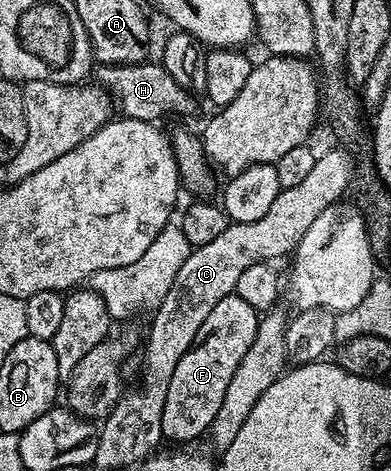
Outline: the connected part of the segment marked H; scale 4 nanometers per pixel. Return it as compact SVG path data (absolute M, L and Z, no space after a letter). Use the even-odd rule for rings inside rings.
M153 60L126 66L98 65L95 70L96 85L109 95L114 107L124 117L156 123L157 117L169 114L189 114L193 110L194 95L188 94L165 71L164 66Z

